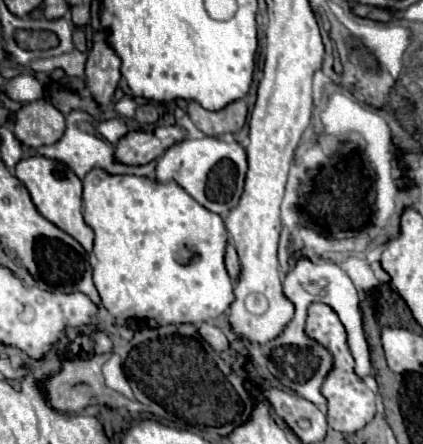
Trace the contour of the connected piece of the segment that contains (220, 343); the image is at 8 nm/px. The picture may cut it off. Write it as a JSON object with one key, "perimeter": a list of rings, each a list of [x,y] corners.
{"perimeter":[[[202,324],[202,326],[198,328],[198,332],[202,334],[202,338],[204,338],[216,352],[224,352],[224,350],[230,348],[228,338],[226,338],[226,334],[224,334],[220,328],[216,328],[216,326],[212,326],[212,324]]]}

